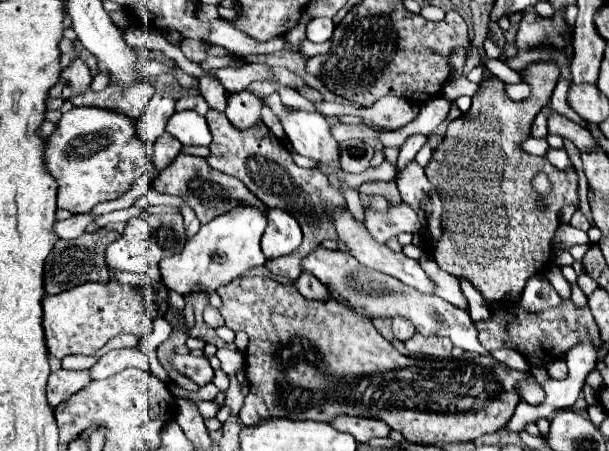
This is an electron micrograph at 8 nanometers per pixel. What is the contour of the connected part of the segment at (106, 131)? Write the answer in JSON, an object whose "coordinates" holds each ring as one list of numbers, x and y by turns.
{"coordinates":[[75,106,71,112,63,114,55,134,47,142,45,156,47,156,47,170,53,174,53,178,59,184,57,206,73,214,91,212,91,208,95,208,101,202,117,200,127,190,131,190,131,186,143,174,153,170,151,148,147,144,141,144,141,140,137,140,137,120,129,120,129,116,121,112,113,112,107,108,93,108,93,106,89,108]]}

